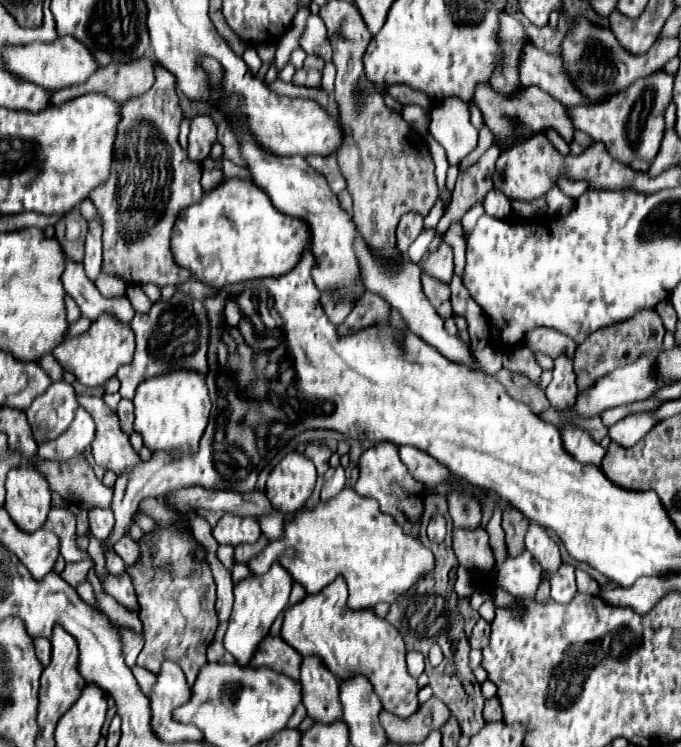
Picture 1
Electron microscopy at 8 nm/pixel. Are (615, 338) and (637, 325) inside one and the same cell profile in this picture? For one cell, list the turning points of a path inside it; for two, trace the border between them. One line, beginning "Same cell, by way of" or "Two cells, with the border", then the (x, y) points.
Same cell, by way of (618, 334)

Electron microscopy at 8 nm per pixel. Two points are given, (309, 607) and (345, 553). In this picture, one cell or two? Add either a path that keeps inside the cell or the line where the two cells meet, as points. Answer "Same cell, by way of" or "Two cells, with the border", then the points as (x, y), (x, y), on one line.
Two cells, with the border (308, 594), (317, 594), (337, 577), (341, 576), (345, 578), (349, 590), (348, 606), (353, 609), (373, 608)

